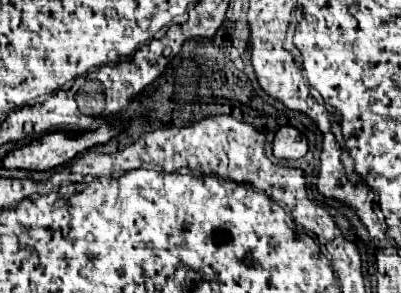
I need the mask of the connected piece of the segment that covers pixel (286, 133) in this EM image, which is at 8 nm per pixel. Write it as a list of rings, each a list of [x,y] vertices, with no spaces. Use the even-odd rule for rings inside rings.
[[[282,126],[276,130],[272,140],[272,154],[276,158],[286,160],[298,160],[308,152],[306,138],[292,126]]]

